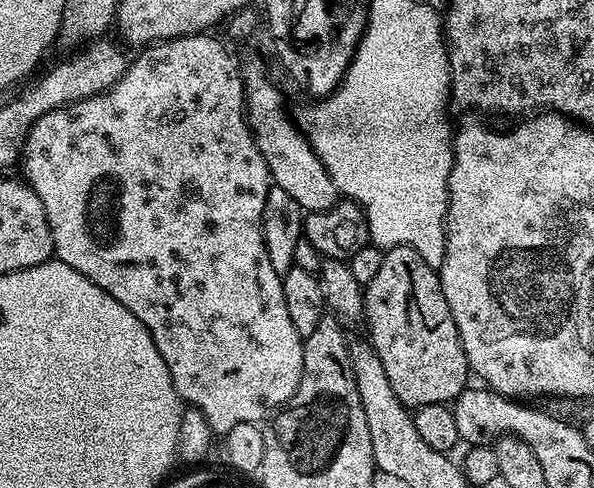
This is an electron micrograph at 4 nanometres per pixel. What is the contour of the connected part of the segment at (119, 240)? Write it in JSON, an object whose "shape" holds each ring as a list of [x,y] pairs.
{"shape":[[[212,33],[188,34],[182,38],[168,38],[165,42],[142,49],[137,59],[130,61],[125,75],[102,94],[72,102],[58,110],[47,112],[38,120],[25,141],[25,149],[19,159],[24,181],[43,200],[47,224],[53,237],[56,261],[75,268],[87,280],[91,280],[103,292],[115,296],[123,308],[127,308],[151,332],[167,372],[175,384],[182,403],[197,409],[206,418],[213,432],[226,432],[240,422],[260,423],[265,413],[276,411],[288,403],[297,390],[303,372],[303,340],[287,316],[287,303],[283,301],[281,275],[271,268],[267,256],[267,244],[263,236],[263,216],[267,192],[271,185],[269,169],[249,130],[245,117],[245,79],[242,67],[237,67],[229,50]]]}

